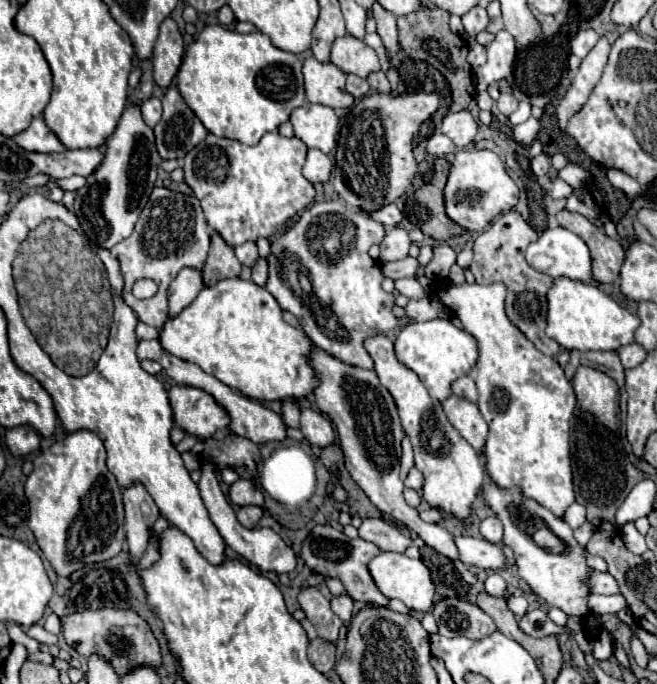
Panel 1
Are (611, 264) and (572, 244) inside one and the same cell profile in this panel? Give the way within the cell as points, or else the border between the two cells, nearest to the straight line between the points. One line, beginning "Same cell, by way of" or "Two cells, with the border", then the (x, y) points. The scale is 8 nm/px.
Two cells, with the border (556, 224), (571, 230), (571, 232), (580, 236), (583, 242), (587, 244), (591, 255), (593, 283)

